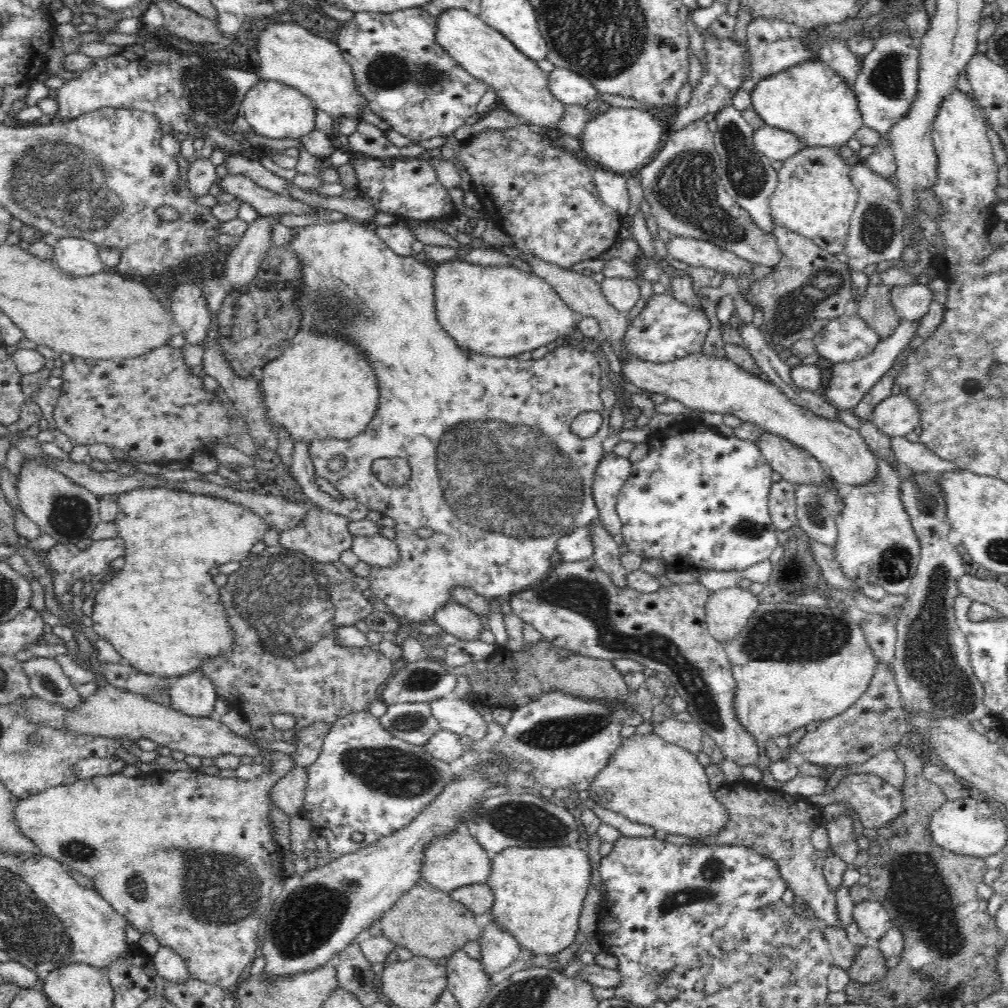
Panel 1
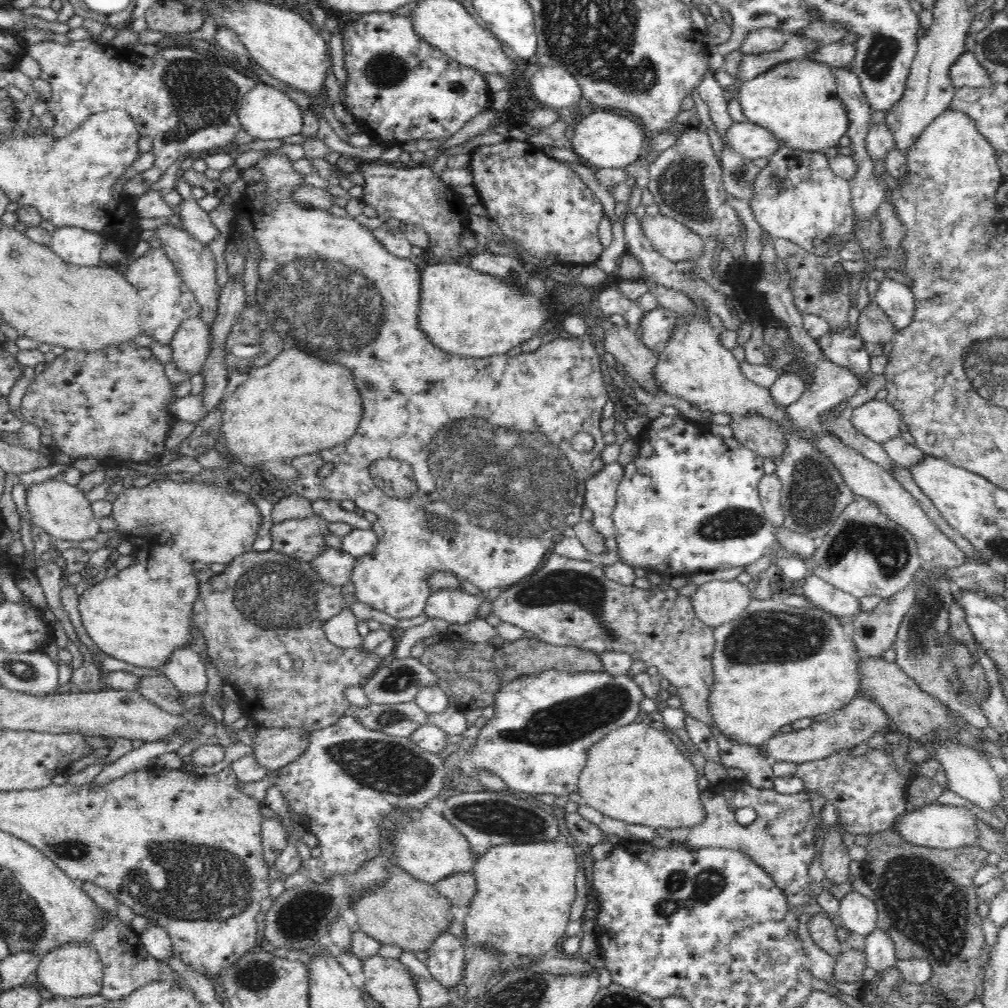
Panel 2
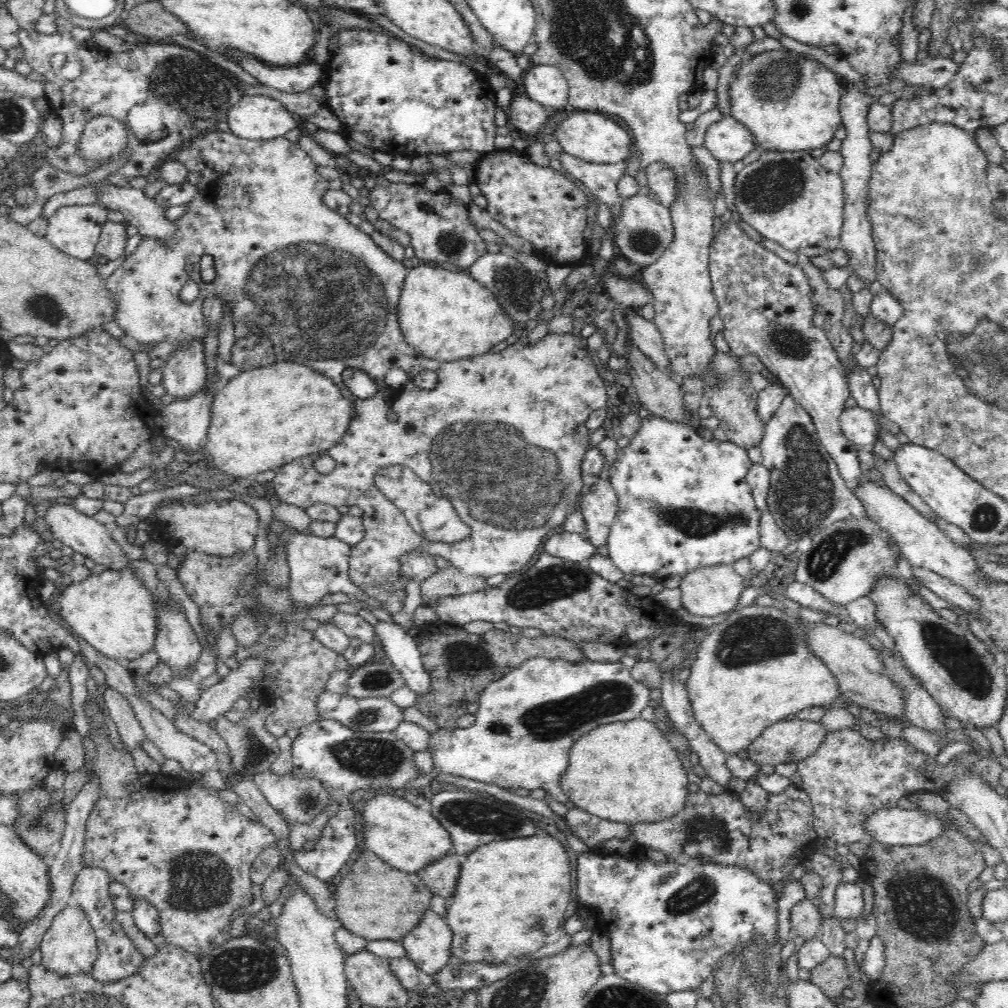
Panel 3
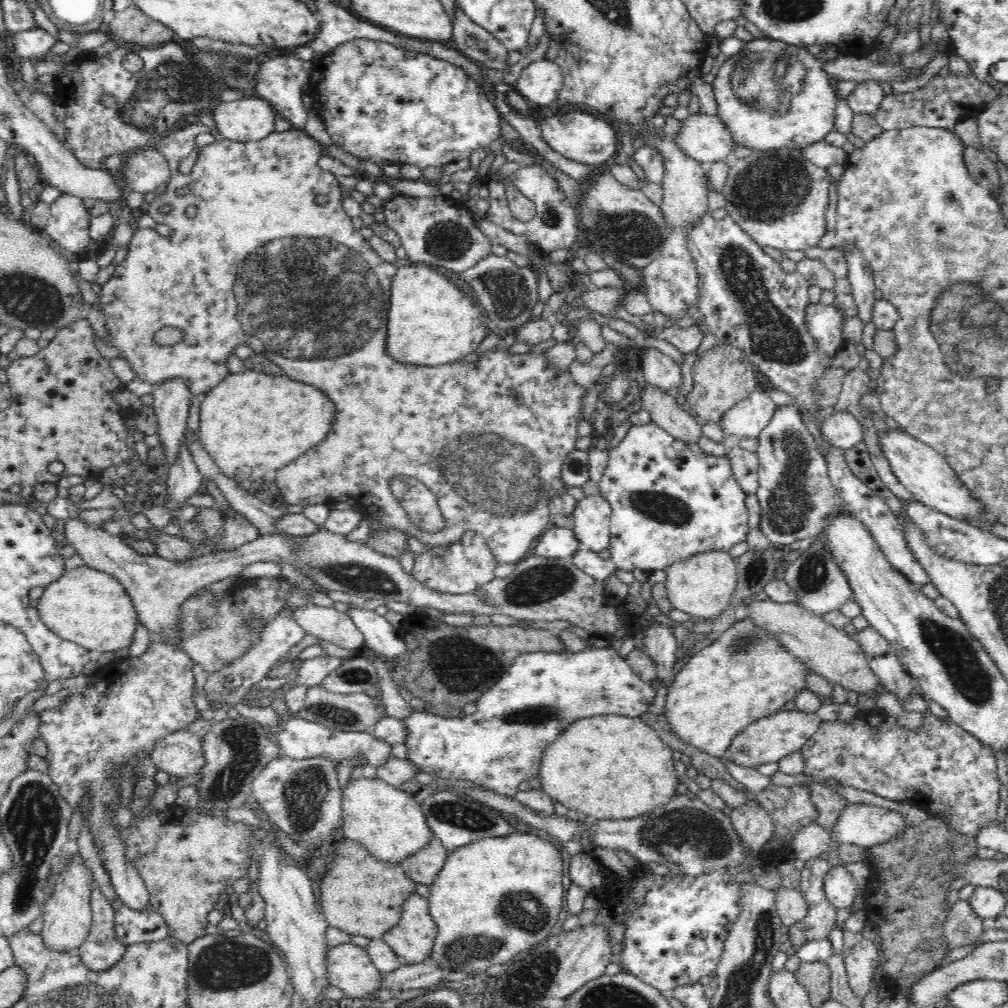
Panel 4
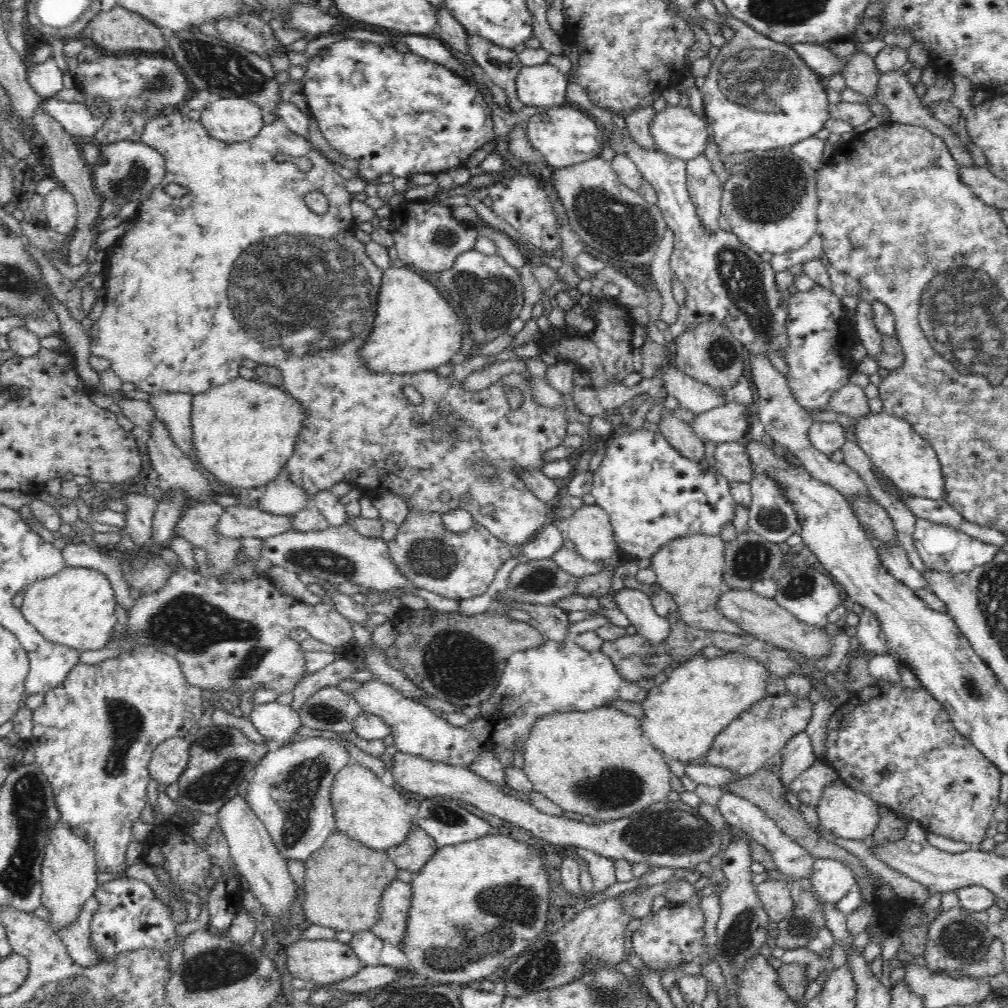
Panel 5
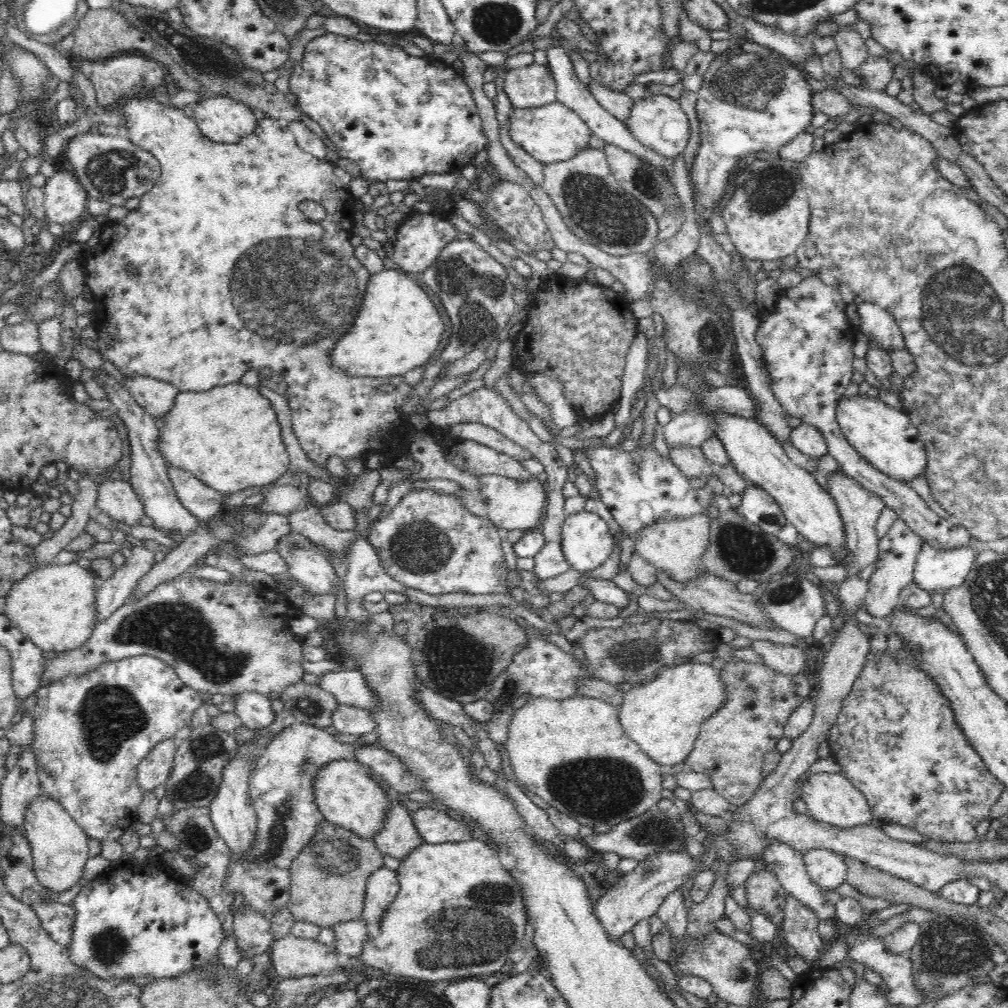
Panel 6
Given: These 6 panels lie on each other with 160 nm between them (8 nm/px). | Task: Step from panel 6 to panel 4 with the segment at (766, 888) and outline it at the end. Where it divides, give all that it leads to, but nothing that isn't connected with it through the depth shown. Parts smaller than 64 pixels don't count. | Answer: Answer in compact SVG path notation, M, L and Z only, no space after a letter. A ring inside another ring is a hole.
M782 885L772 891L775 895L777 914L784 926L790 928L806 918L808 903L799 889L786 888Z

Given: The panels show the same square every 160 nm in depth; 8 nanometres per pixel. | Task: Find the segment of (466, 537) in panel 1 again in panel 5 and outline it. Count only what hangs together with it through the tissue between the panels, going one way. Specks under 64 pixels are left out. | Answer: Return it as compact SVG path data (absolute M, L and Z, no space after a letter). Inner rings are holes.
M179 108L173 111L169 110L166 113L151 118L151 120L148 121L146 126L144 127L144 132L142 133L140 141L144 144L147 144L148 146L151 146L152 148L154 148L154 150L157 150L164 157L165 167L167 171L164 175L164 179L160 181L160 184L157 184L156 188L151 192L150 195L147 195L143 200L141 200L141 205L136 212L136 218L135 223L133 224L133 228L127 231L106 251L104 270L102 272L102 276L105 280L105 289L107 292L103 299L106 307L102 316L100 316L100 319L96 321L96 323L94 323L92 327L92 338L90 344L90 347L92 348L91 354L93 354L94 356L100 356L100 358L104 358L110 361L110 369L112 369L114 373L116 373L116 376L120 377L120 379L122 379L124 383L130 382L134 384L138 390L148 392L149 394L160 394L161 392L184 392L186 394L195 395L206 392L211 388L224 385L226 382L231 382L233 379L239 378L239 368L242 367L242 362L244 362L244 360L246 359L252 360L255 363L258 363L258 365L267 364L278 367L281 371L281 374L283 375L283 388L287 391L288 394L291 394L294 398L296 398L296 402L299 402L301 406L303 406L303 413L305 414L302 428L299 430L300 436L298 437L298 440L296 440L295 452L288 459L287 465L284 469L290 475L290 479L296 482L296 484L300 485L300 487L302 487L302 489L304 489L304 491L308 493L308 496L310 496L310 498L312 498L312 496L314 496L318 491L324 489L328 489L330 491L332 490L334 484L344 481L344 483L348 483L351 488L359 487L361 490L361 494L363 496L367 496L368 498L377 498L378 496L382 496L382 494L392 493L407 496L409 498L409 502L407 503L408 508L418 509L420 511L426 511L428 513L436 511L438 513L444 514L448 511L456 509L467 510L474 517L476 523L484 525L490 531L490 533L492 533L492 535L498 537L500 541L506 543L508 547L513 544L525 545L535 536L535 534L540 529L544 528L546 520L548 520L549 504L545 503L542 499L539 499L526 486L526 483L519 477L519 474L517 474L517 470L527 469L528 467L530 467L530 469L536 469L538 471L541 471L541 466L548 463L547 460L544 459L544 456L546 456L546 452L562 445L562 442L564 442L564 438L568 436L566 427L569 422L567 422L566 418L564 417L566 412L566 405L563 403L555 409L542 407L540 403L534 401L534 397L530 392L530 379L527 380L522 375L516 373L508 374L508 376L502 377L496 383L492 384L489 388L486 388L482 391L471 392L464 391L464 389L462 388L462 382L455 383L454 380L450 380L449 376L445 378L444 376L439 376L435 370L423 371L413 374L381 374L368 369L368 367L366 367L366 365L364 365L364 363L360 361L360 348L364 348L364 342L366 342L366 338L368 338L372 330L374 330L374 320L376 320L376 310L378 310L378 293L380 292L381 278L383 277L385 270L383 268L378 268L378 266L373 263L373 260L366 254L365 244L358 241L358 239L356 239L355 237L354 228L356 222L353 212L351 211L352 193L346 190L346 179L344 179L343 176L339 175L336 170L335 164L329 161L320 151L316 151L314 145L311 145L311 142L308 141L308 139L302 138L298 134L294 134L286 126L286 123L280 118L276 118L270 124L265 124L263 126L263 129L250 140L244 142L229 143L212 138L208 130L204 128L204 125L201 123L201 121L190 119L186 114L186 111ZM172 182L176 182L176 184L180 184L180 186L188 188L187 195L182 196L181 198L174 198L168 195L164 187L168 186L168 184L172 184ZM312 190L318 190L318 192L322 192L322 194L324 194L326 198L328 198L329 209L325 214L318 215L310 211L306 203L304 203L303 198L305 194L308 194L308 192L312 192ZM406 385L413 386L416 391L421 394L423 398L422 404L414 405L413 403L410 403L410 401L408 401L406 397L404 397L404 393L402 393L402 390ZM505 387L520 389L520 392L524 397L524 399L522 400L522 404L520 404L520 407L516 410L512 410L512 408L510 408L510 404L508 403L508 396L506 396L506 392L504 392ZM444 490L446 490L446 492L450 492L451 498L447 502L443 502L440 499L440 494L442 494ZM485 504L494 505L494 511L491 515L482 515L482 513L480 513L480 508L482 508L482 506L484 506Z

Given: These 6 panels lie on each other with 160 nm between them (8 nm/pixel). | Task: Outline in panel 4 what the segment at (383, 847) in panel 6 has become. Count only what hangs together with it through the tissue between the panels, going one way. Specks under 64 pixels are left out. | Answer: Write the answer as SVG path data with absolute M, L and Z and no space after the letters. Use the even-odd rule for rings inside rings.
M434 837L428 846L424 846L424 849L414 857L400 862L399 866L413 881L429 887L440 870L444 868L446 858L448 858L448 850L437 837Z

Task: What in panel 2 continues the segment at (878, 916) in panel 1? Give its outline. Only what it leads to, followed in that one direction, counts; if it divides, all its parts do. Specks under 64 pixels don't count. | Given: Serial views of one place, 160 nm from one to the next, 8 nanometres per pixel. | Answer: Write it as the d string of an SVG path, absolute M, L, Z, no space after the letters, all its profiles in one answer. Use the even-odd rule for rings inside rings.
M851 891L840 901L837 921L844 923L856 937L865 938L877 929L878 914L875 901L869 900L857 891Z

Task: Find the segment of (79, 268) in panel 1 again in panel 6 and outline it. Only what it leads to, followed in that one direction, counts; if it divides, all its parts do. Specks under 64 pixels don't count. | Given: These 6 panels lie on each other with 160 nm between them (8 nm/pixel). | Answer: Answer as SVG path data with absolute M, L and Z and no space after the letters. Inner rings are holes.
M58 170L44 186L45 214L50 222L73 228L88 206L87 190L72 171Z

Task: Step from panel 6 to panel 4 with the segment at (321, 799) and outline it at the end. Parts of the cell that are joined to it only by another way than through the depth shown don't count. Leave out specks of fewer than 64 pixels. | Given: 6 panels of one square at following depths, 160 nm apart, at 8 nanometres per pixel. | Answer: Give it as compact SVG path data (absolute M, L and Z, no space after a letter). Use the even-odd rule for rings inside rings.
M350 779L342 792L341 819L342 834L346 839L358 842L380 861L391 864L414 857L434 839L421 807L412 796L381 779Z

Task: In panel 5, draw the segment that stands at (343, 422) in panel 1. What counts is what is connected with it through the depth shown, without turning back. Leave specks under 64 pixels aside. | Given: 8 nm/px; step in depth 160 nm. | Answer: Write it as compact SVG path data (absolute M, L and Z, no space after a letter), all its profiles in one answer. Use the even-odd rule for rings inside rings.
M241 377L193 395L191 423L195 462L224 486L264 486L280 474L295 452L305 417L303 406L295 400L284 388Z

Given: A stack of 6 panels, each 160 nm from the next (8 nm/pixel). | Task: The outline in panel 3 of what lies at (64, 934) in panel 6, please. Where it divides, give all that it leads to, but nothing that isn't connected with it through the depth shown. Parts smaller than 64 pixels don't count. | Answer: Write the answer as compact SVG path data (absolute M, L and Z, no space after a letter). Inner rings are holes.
M85 867L78 873L72 886L73 902L85 910L97 936L98 954L93 962L91 974L102 983L111 983L137 973L143 965L144 958L117 920L117 909L108 894L110 882L110 877L104 869Z

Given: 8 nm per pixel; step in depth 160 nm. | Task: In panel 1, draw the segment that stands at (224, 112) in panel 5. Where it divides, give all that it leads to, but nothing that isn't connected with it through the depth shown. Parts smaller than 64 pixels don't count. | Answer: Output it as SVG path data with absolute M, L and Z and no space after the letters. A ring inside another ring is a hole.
M259 80L246 93L241 107L255 134L266 138L300 138L316 129L316 104L299 90L280 81Z

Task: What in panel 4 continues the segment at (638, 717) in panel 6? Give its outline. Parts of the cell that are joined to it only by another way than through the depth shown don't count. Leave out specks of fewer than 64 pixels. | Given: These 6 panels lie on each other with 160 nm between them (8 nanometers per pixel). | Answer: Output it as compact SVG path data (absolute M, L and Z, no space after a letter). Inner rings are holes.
M738 616L736 622L732 624L729 629L724 631L716 641L709 645L704 645L694 656L686 659L686 664L675 674L674 682L667 688L668 693L666 694L664 704L665 712L663 715L668 719L672 730L682 742L723 760L732 739L740 734L741 730L744 730L748 724L759 721L761 718L782 710L782 706L784 706L788 700L795 699L796 693L799 693L802 689L808 689L806 686L806 677L809 672L809 668L807 668L803 662L800 662L798 658L792 656L792 654L777 641L774 634L771 634L771 632L767 630L762 630L759 626L755 625L755 622L749 620L749 618Z

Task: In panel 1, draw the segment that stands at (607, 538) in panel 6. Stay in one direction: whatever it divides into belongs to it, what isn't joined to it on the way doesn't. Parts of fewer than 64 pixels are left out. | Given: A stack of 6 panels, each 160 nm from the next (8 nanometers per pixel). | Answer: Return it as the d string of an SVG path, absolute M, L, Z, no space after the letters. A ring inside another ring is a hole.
M605 454L593 478L593 497L599 510L599 518L603 527L612 535L621 532L622 523L615 506L620 489L632 474L632 465L628 457Z

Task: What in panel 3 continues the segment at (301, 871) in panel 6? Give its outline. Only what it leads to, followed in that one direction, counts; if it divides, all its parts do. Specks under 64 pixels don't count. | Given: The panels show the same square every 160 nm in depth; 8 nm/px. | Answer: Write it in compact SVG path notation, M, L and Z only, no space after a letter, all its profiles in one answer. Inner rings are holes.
M367 849L358 852L348 874L336 885L333 893L336 916L338 916L338 921L342 924L343 929L366 940L393 941L406 938L420 924L424 911L429 908L432 895L434 895L416 873L406 873L394 869Z

